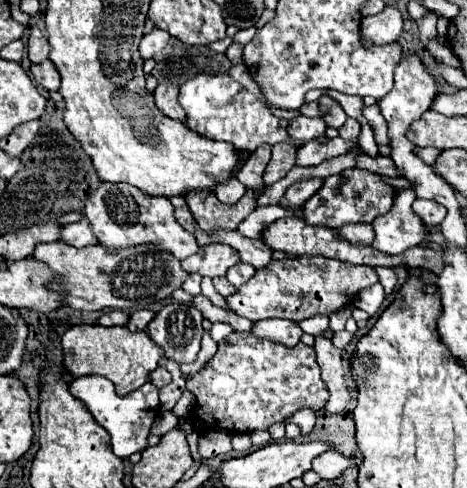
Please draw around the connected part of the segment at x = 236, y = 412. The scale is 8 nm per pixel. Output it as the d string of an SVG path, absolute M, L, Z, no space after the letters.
M233 332L221 342L207 368L187 380L187 390L197 398L195 412L203 424L243 434L267 430L271 424L285 422L303 408L319 412L325 408L325 398L329 398L311 346L299 342L287 348L247 332Z

